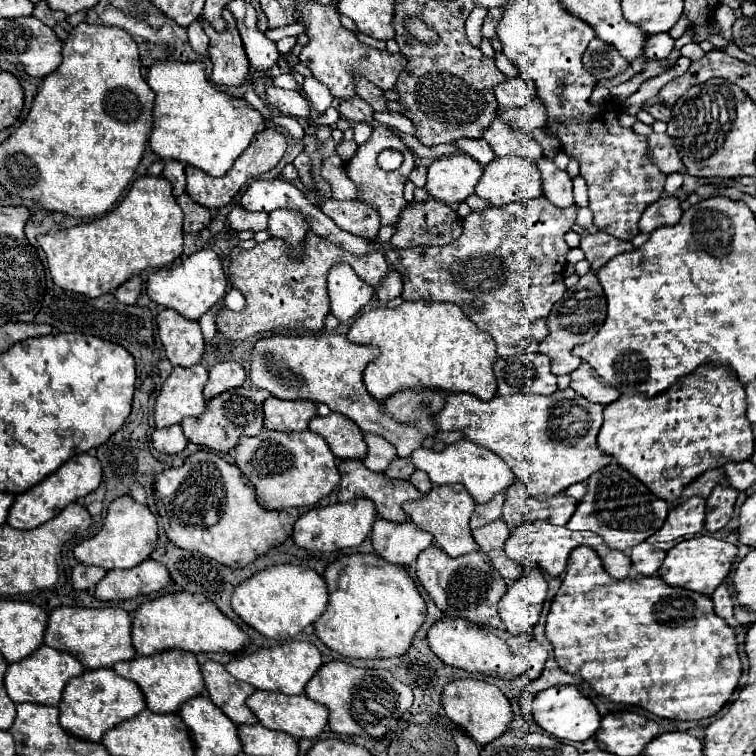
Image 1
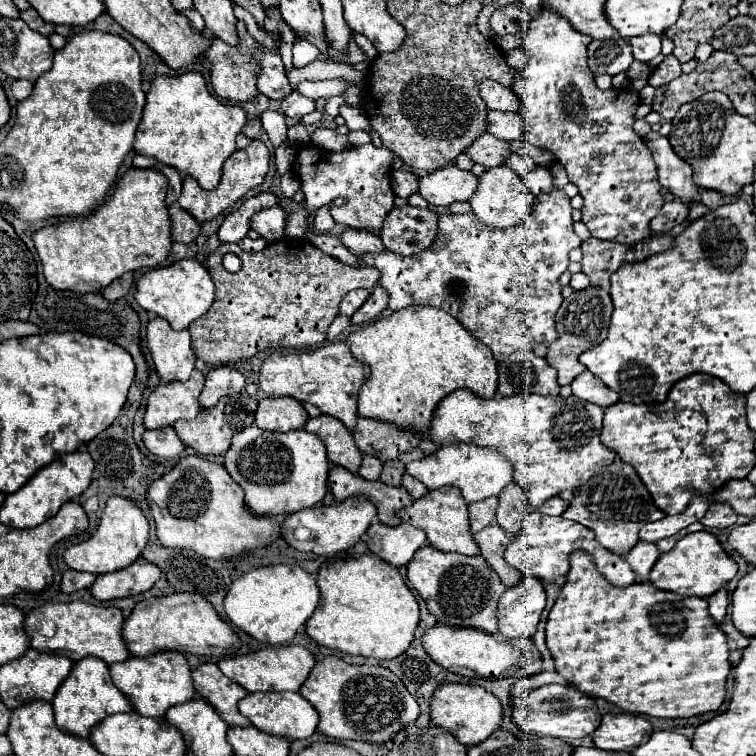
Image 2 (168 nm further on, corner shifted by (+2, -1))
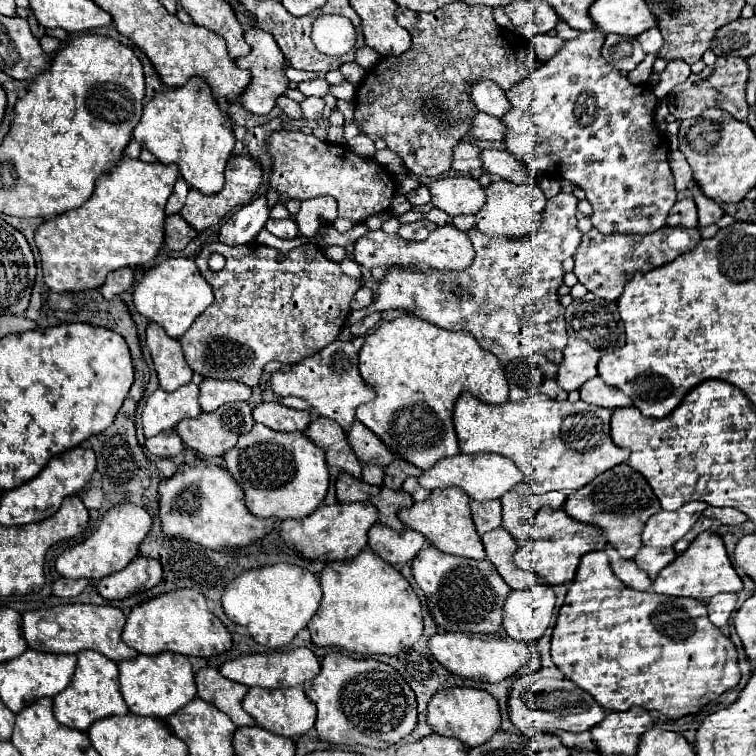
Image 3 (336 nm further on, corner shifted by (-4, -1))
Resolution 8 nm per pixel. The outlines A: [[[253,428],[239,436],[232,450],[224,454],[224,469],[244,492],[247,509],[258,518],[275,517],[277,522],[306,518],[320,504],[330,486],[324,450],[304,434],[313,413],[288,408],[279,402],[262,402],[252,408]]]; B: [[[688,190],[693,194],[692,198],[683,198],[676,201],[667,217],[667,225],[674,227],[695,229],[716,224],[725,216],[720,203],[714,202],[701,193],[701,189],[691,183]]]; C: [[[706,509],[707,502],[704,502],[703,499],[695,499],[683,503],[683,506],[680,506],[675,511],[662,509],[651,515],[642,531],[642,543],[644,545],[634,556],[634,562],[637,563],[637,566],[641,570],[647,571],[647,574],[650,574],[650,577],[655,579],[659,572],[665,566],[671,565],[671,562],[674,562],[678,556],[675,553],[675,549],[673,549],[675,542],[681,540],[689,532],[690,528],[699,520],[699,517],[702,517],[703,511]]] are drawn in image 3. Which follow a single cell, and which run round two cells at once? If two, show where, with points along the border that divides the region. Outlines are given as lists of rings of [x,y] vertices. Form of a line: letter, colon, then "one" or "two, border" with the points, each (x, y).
A: two, border (255, 423), (260, 422), (278, 431), (298, 430), (303, 432)
B: two, border (693, 197), (692, 199), (697, 205), (698, 225)
C: two, border (643, 545), (649, 545), (653, 548), (672, 547)

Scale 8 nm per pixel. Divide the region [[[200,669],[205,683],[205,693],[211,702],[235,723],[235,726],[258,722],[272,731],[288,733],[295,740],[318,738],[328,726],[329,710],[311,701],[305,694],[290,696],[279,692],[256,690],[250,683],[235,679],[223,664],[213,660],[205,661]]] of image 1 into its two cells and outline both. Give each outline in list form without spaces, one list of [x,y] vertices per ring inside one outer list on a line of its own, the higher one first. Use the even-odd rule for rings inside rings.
[[[205,661],[200,666],[206,694],[235,726],[256,724],[257,716],[247,707],[247,698],[255,692],[255,687],[235,679],[225,666],[217,661]]]
[[[255,690],[247,698],[247,707],[257,716],[258,723],[272,731],[283,731],[298,740],[302,738],[315,739],[328,726],[329,710],[325,706],[311,701],[305,694],[283,695],[279,692]]]

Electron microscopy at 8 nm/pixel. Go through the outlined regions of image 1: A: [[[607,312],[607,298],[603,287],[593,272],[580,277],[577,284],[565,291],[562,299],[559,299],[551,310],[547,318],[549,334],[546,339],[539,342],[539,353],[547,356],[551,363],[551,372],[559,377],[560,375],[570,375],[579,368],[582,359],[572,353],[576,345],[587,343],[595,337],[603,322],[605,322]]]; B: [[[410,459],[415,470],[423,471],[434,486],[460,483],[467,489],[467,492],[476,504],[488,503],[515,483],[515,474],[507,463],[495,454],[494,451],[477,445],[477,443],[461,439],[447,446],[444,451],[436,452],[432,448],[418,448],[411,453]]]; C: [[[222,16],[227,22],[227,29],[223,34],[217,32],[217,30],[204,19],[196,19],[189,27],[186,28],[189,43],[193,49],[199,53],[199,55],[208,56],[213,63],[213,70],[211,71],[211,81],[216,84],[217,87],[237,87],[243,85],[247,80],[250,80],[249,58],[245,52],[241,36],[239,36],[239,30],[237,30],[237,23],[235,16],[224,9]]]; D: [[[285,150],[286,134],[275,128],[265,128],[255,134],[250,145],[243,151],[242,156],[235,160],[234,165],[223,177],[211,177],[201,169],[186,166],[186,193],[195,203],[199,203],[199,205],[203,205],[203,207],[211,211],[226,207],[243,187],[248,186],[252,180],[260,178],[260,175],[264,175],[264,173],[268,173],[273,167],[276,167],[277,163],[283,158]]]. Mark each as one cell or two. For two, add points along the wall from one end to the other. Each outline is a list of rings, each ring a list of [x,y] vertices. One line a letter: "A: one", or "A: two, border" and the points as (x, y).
A: one
B: one
C: two, border (201, 19), (201, 28), (208, 39), (206, 49), (208, 55)
D: one

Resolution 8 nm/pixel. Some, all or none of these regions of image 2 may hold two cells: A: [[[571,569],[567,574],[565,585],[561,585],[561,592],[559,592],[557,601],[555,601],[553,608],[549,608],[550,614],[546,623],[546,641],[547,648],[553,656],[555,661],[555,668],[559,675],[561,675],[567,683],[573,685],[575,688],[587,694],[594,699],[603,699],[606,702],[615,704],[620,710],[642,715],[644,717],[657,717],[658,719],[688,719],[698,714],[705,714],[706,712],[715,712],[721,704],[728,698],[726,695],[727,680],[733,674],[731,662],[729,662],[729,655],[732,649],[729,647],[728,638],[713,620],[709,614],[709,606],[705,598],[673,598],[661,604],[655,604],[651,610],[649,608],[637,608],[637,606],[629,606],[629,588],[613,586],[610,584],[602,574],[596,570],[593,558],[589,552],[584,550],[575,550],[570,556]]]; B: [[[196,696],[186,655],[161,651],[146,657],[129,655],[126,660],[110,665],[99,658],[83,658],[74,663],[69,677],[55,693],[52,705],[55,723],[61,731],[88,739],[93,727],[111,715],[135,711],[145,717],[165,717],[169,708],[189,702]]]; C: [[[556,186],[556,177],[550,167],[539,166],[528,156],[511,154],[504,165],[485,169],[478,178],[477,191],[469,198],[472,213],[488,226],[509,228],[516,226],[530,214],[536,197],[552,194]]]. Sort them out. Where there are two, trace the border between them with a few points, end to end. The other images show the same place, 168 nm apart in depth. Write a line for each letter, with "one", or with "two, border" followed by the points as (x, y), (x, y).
A: one
B: two, border (108, 665), (111, 680), (128, 697), (134, 710)
C: two, border (504, 165), (508, 165), (520, 177), (535, 197)

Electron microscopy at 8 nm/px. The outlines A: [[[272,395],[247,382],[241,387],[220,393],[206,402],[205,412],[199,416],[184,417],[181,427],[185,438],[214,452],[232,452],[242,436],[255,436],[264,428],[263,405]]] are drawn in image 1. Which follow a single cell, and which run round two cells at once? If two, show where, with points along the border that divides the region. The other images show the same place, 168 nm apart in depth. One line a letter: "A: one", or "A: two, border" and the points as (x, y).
A: one

